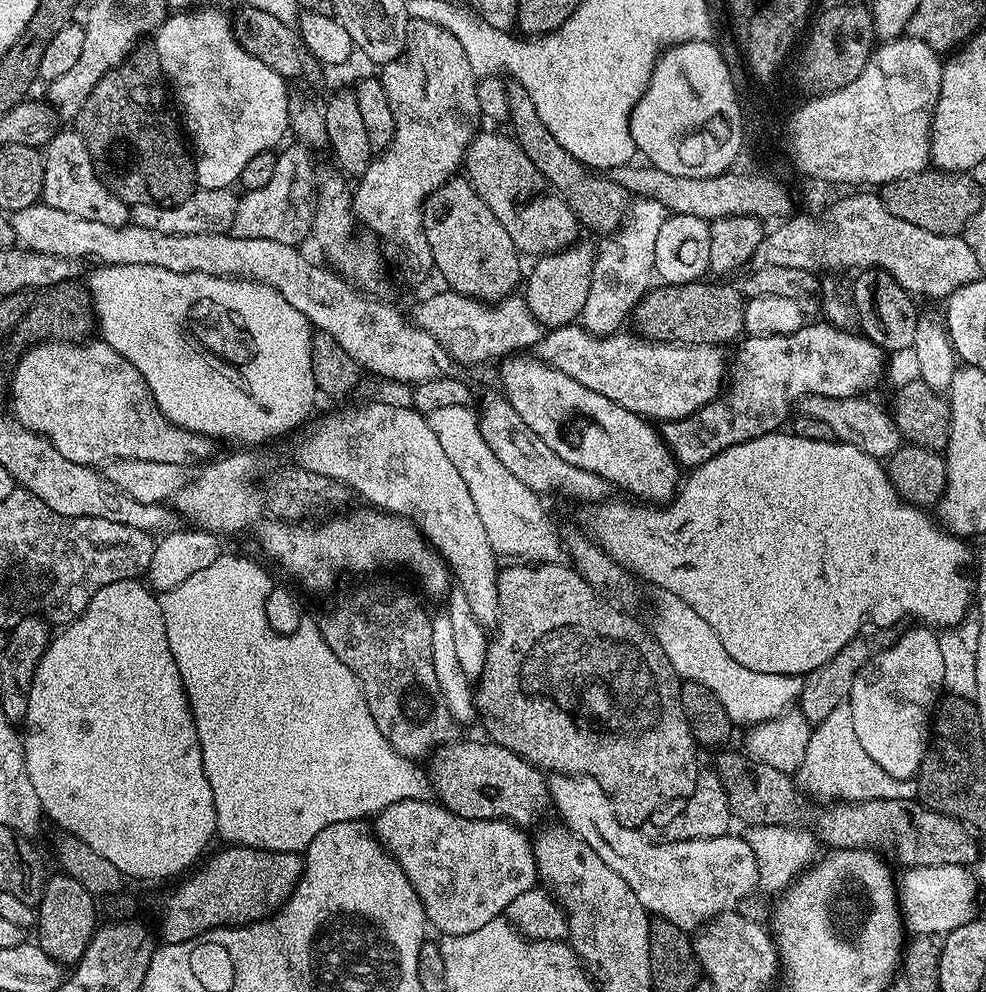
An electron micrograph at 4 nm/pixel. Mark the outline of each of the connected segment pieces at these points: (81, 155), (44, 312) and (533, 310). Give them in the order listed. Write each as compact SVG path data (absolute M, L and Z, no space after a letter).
M58 130L43 145L44 157L44 195L43 203L54 206L54 210L62 210L65 214L74 214L78 218L87 218L90 222L102 222L105 226L121 228L129 223L129 205L122 202L100 180L94 170L94 162L90 158L90 150L86 150L86 142L79 131L64 132Z
M79 283L56 284L52 288L45 288L33 299L30 310L14 330L8 333L6 343L12 358L19 358L32 347L33 344L49 342L84 342L94 332L94 313L92 301Z
M581 242L569 245L558 252L541 255L529 276L524 280L522 295L530 306L530 314L545 329L565 328L581 319L581 312L590 289L591 270L597 249Z

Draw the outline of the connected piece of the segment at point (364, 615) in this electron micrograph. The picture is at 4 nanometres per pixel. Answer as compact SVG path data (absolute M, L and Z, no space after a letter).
M364 584L361 588L356 588L353 592L348 592L345 596L338 597L336 605L334 605L324 617L319 617L318 623L326 646L330 646L330 650L334 650L334 654L338 654L338 658L342 663L350 666L350 670L358 678L360 692L366 698L366 706L370 706L370 714L374 718L378 730L384 735L388 745L390 745L399 756L404 756L407 760L413 762L420 762L420 759L423 761L425 758L431 757L436 749L449 743L449 741L455 737L452 735L458 731L458 725L456 721L453 720L450 710L446 710L446 702L438 690L438 674L434 674L434 650L430 646L432 616L410 593L403 592L400 588L391 588L388 584Z

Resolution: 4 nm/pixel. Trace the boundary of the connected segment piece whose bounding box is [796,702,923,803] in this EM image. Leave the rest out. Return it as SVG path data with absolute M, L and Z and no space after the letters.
M845 702L813 727L796 780L812 795L824 800L822 802L863 803L865 800L915 799L918 792L916 777L922 771L922 760L916 760L916 768L908 772L908 776L896 776L896 772L888 772L884 764L875 762L863 749L859 725L854 722L850 706Z

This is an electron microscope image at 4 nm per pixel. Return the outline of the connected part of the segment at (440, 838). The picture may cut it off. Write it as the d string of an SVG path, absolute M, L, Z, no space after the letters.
M431 799L394 802L375 813L375 820L376 839L392 853L406 878L410 878L410 886L420 895L428 924L444 936L469 936L483 926L486 914L507 913L510 902L514 902L518 894L537 887L536 859L529 833L508 820L462 818Z

